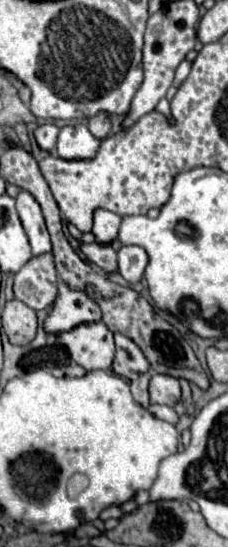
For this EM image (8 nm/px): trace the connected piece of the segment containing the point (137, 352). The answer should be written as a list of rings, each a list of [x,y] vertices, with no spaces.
[[[115,333],[115,361],[113,361],[113,373],[121,375],[125,379],[137,379],[141,373],[149,371],[149,363],[141,349],[125,335]]]

